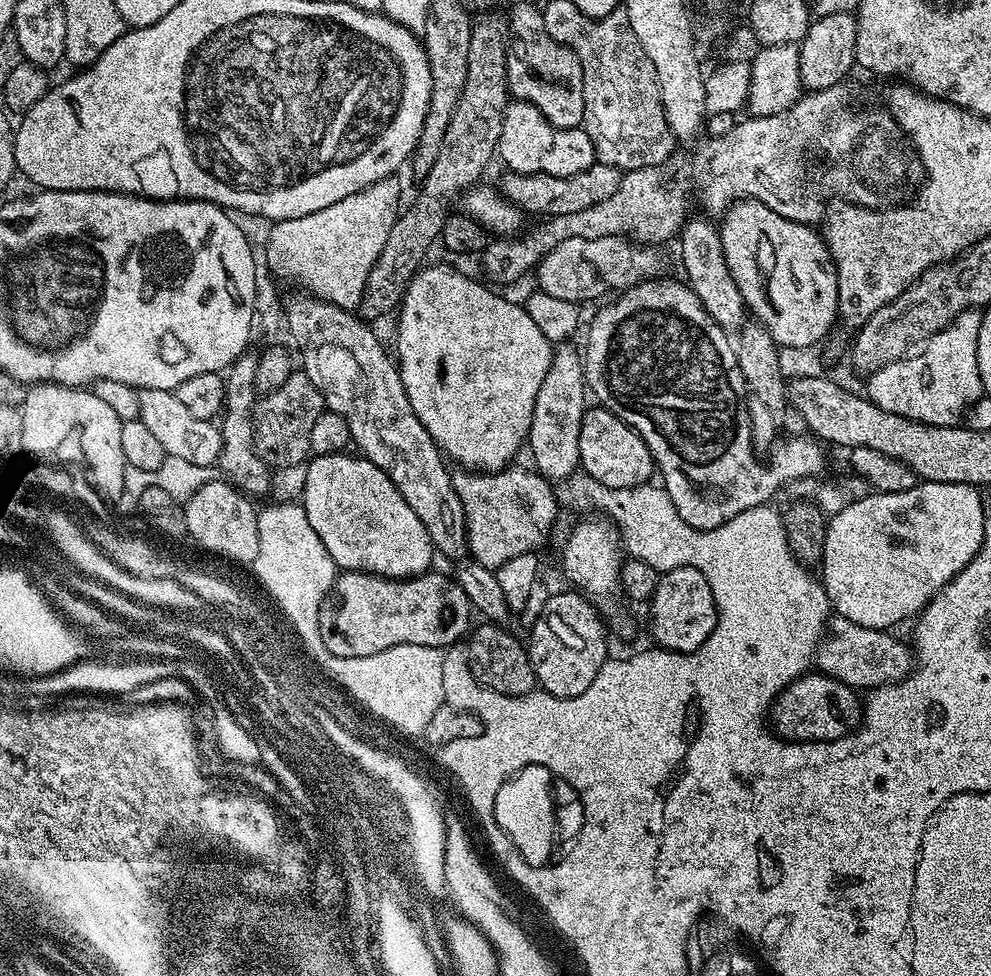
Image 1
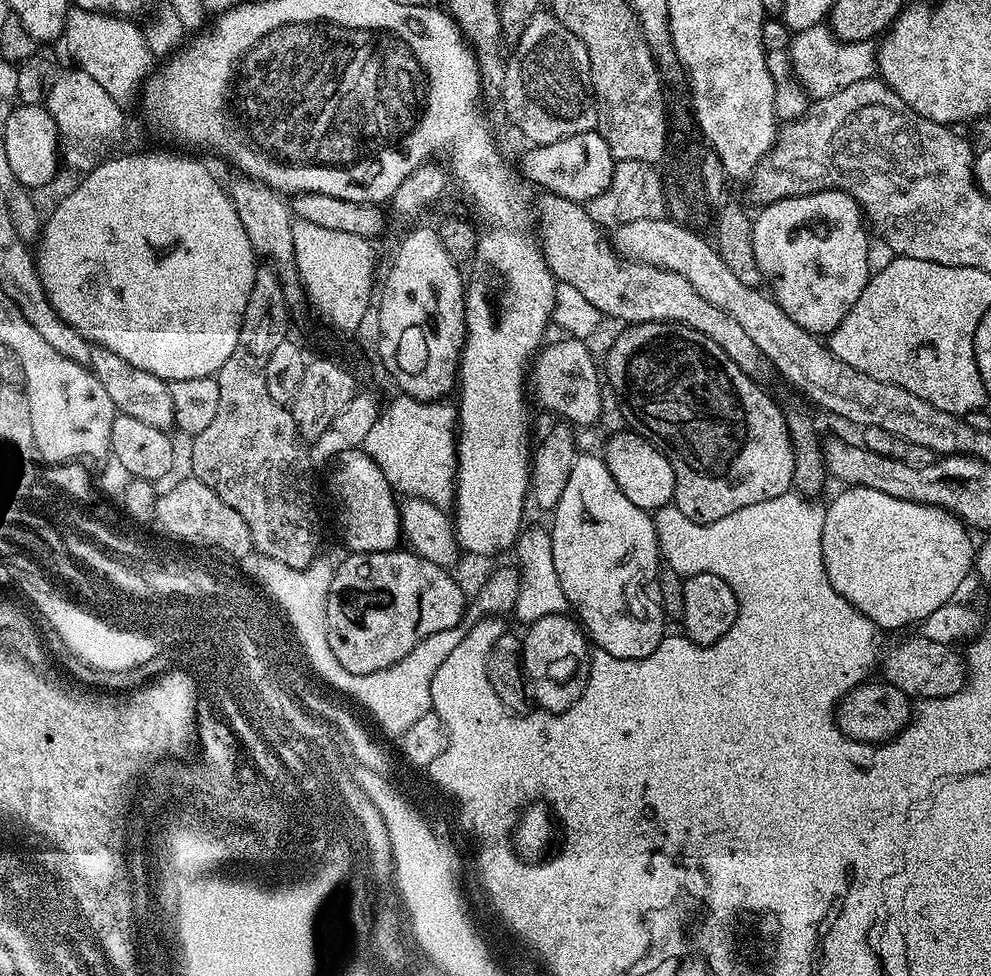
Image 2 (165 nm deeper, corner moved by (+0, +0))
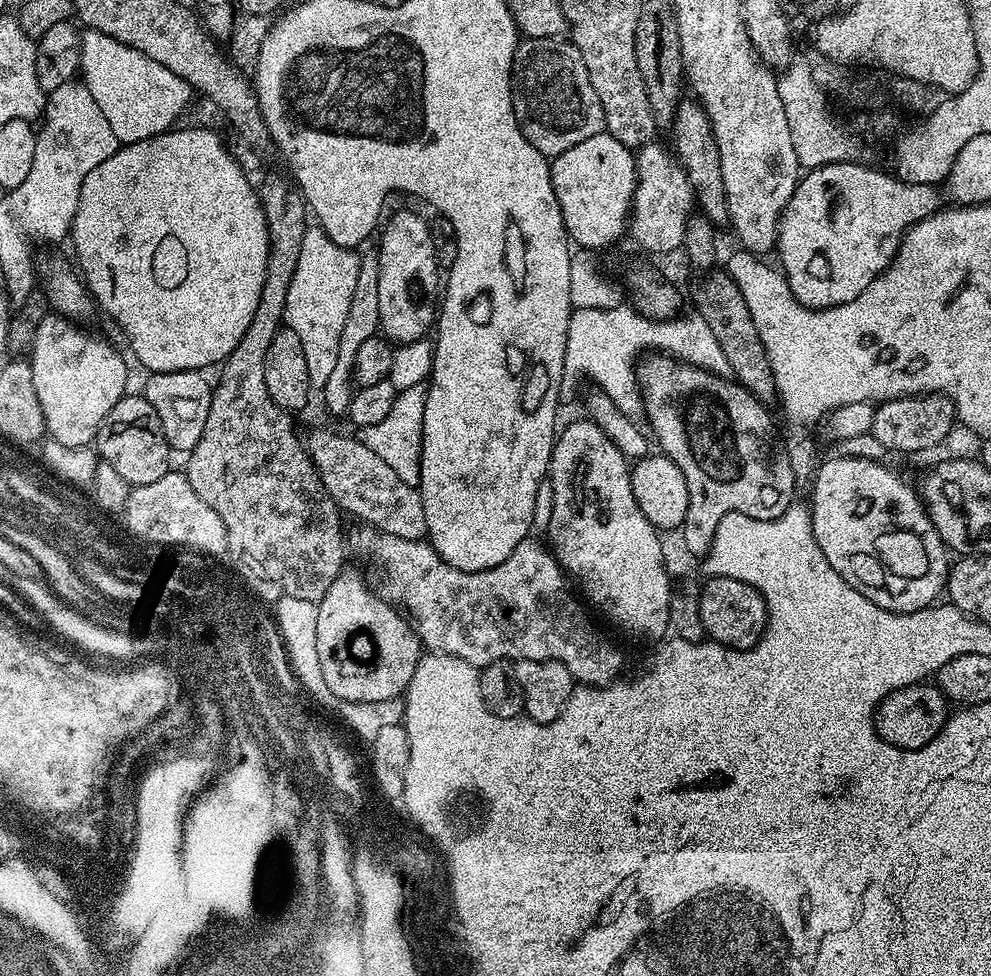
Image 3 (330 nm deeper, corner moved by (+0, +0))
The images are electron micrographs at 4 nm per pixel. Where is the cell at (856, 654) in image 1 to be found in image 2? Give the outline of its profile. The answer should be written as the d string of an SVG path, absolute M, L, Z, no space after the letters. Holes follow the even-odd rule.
M923 634L912 636L909 640L900 640L889 652L887 649L883 653L883 679L917 701L946 698L962 690L966 677L965 657L961 653L959 656L956 650L951 644L934 642L930 636Z

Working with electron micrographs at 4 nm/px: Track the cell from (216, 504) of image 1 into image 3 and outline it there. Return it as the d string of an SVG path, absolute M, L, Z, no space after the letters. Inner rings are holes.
M169 470L166 474L162 474L162 478L158 478L154 482L135 485L129 491L128 500L127 520L131 521L132 528L141 536L152 537L153 540L177 541L181 550L191 550L208 558L223 557L227 553L228 531L222 518L218 518L218 513L210 510L210 506L206 506L206 502L202 502L202 498L198 498L198 493L195 492L194 486L190 486L188 477L183 471Z

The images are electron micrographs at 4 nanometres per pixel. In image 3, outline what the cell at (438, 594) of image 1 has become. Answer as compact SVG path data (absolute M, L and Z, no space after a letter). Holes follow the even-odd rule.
M341 571L340 576L330 582L330 590L326 590L324 597L316 604L316 641L322 678L326 678L326 686L330 686L330 690L340 701L373 704L403 697L408 690L410 678L414 678L414 666L418 666L422 655L422 645L416 637L416 629L387 599L379 595L376 597L354 573L348 571Z

